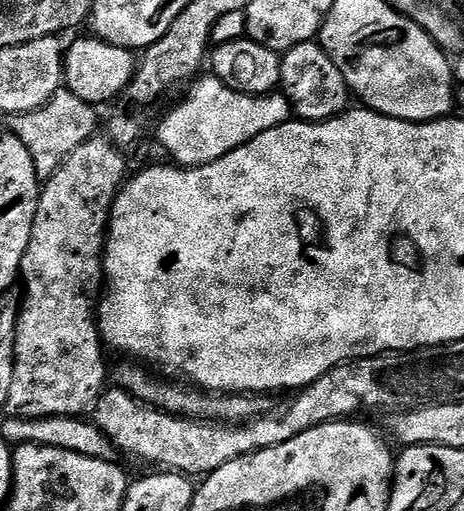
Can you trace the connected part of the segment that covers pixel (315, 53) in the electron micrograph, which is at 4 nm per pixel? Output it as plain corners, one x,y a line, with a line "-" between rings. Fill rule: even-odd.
319,43
299,44
286,53
280,61
282,74
280,88
283,95
292,103
292,111
299,119
309,122
333,120
349,107
350,93
343,74

